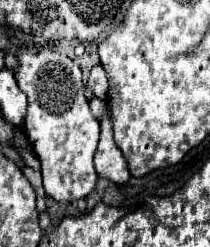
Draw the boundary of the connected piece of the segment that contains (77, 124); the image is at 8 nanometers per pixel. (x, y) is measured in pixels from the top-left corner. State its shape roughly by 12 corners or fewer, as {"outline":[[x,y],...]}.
{"outline":[[18,54],[26,134],[58,202],[96,182],[100,126],[80,68]]}

